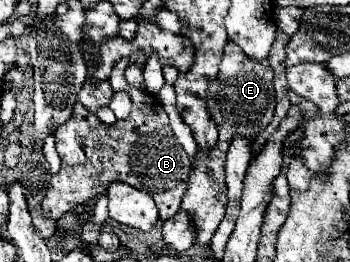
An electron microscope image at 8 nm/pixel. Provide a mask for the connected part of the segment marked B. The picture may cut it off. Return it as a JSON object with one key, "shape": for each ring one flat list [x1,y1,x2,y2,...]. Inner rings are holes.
{"shape":[[130,58,120,60,114,66,110,84,112,88,130,90,130,94,146,94,146,106,142,104,142,108,134,108,126,120,118,120,113,126,102,123,82,104,76,104,72,120,68,120,68,124,62,124,54,134,62,168,58,174,52,176,52,188,48,188,46,198,42,202,44,214,52,220,62,218,66,212,74,212,78,206,84,206,86,212,90,212,96,204,96,198,104,194,112,182,124,182,138,190,148,192,158,206,160,220,170,220,180,210,180,200,184,196,184,188,190,176,188,154,184,152,182,144,176,140,168,124,168,114,164,112,158,98,154,94,140,92,126,82,124,70,128,62],[144,140,146,140,146,160,134,160]]}

